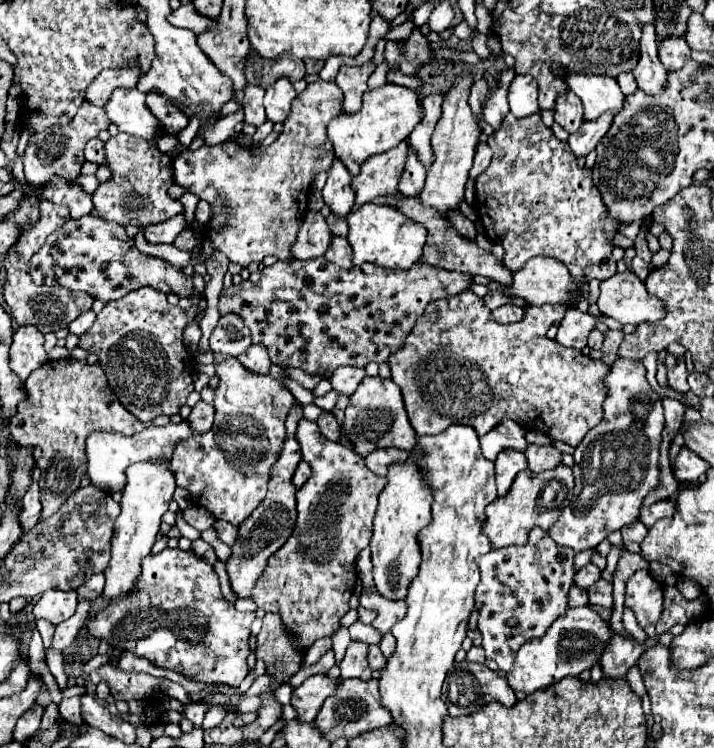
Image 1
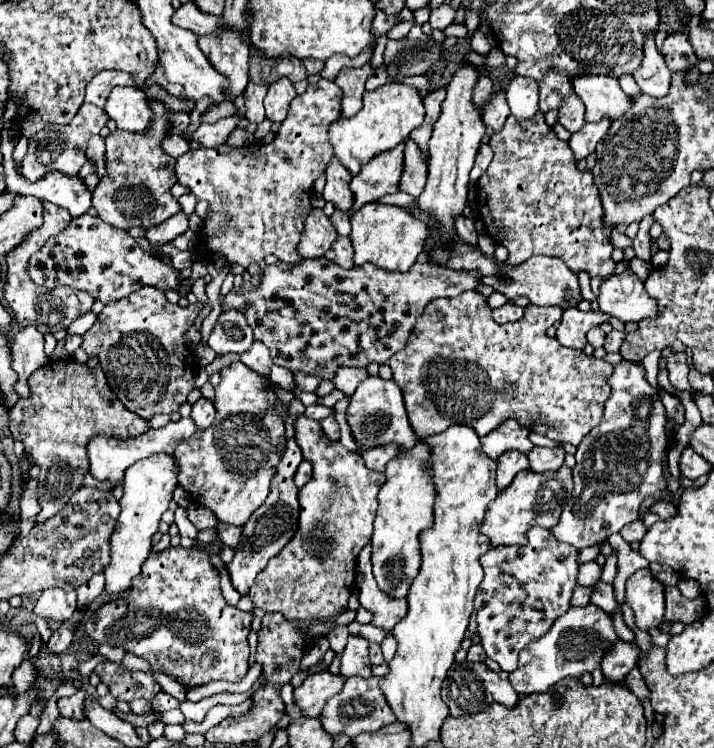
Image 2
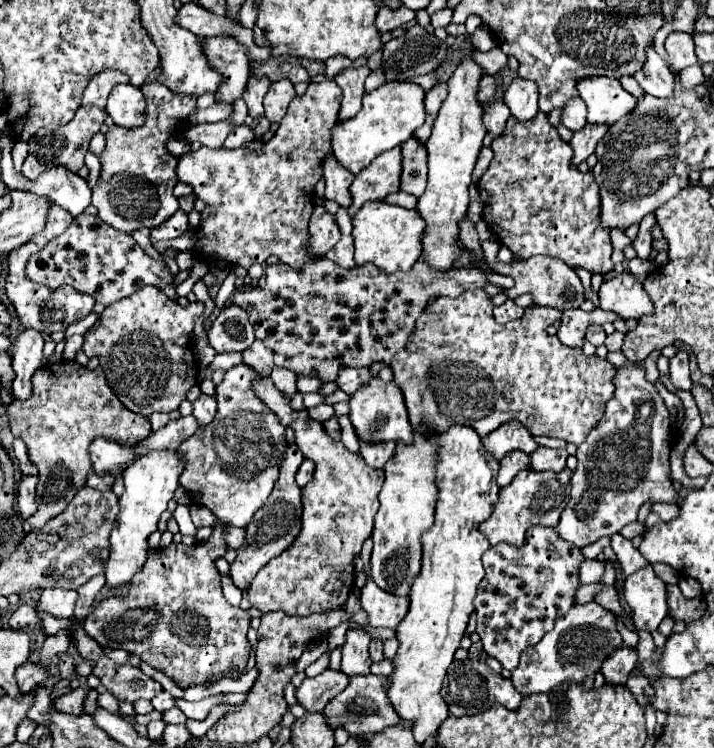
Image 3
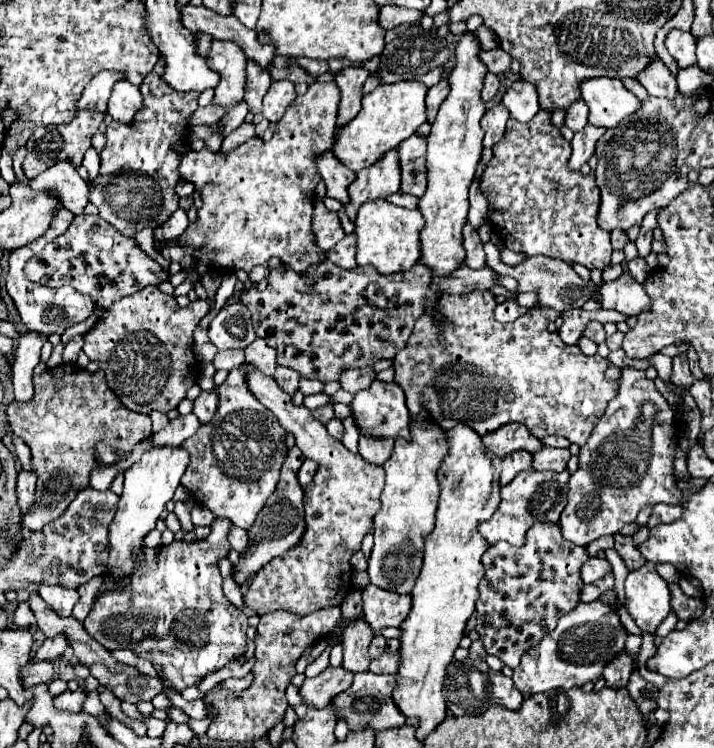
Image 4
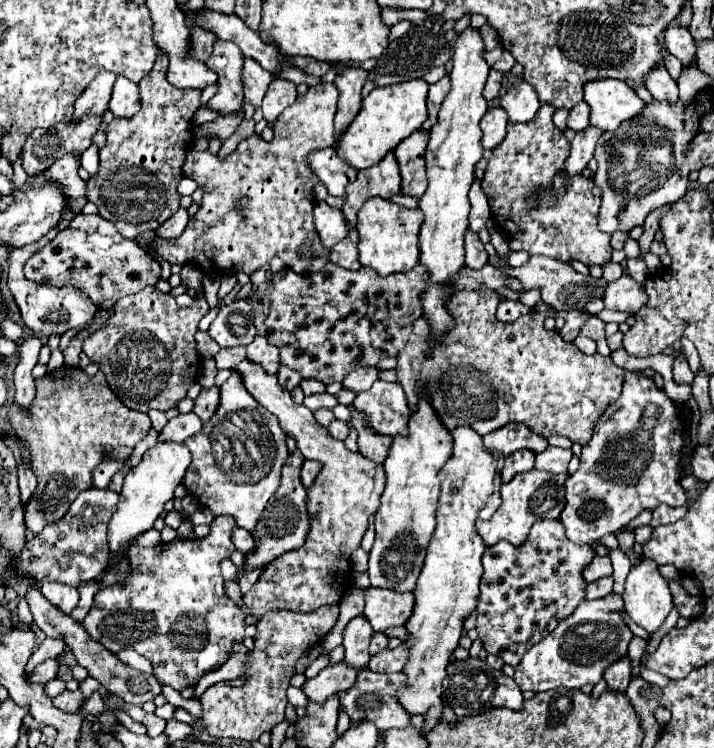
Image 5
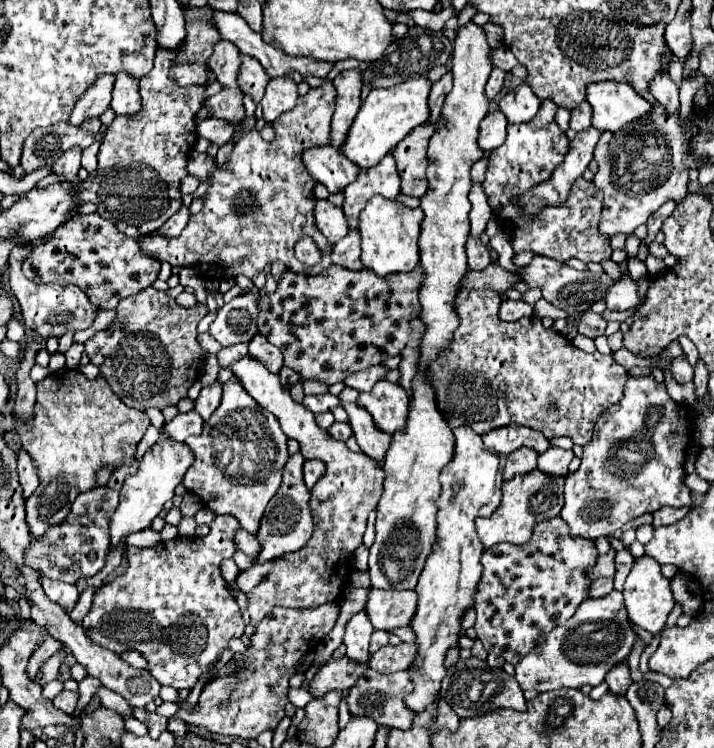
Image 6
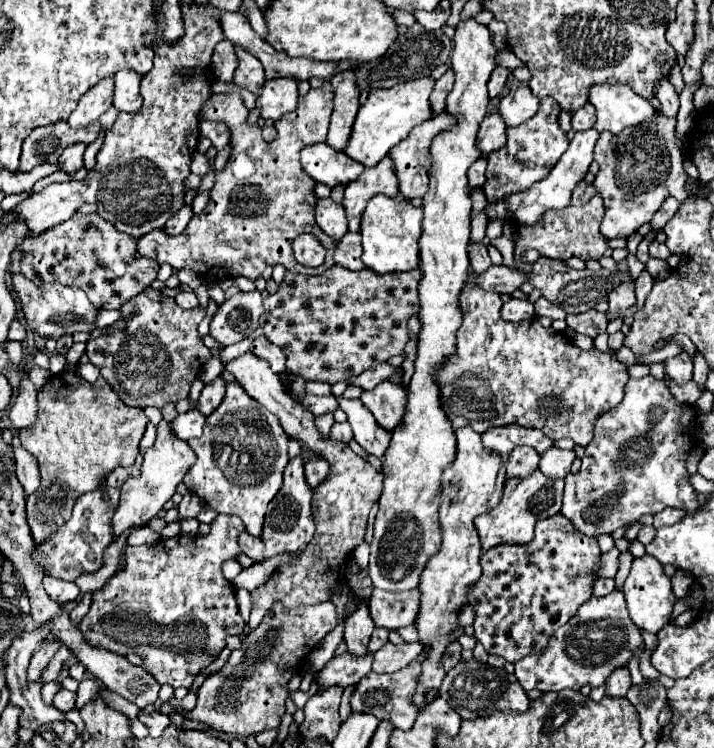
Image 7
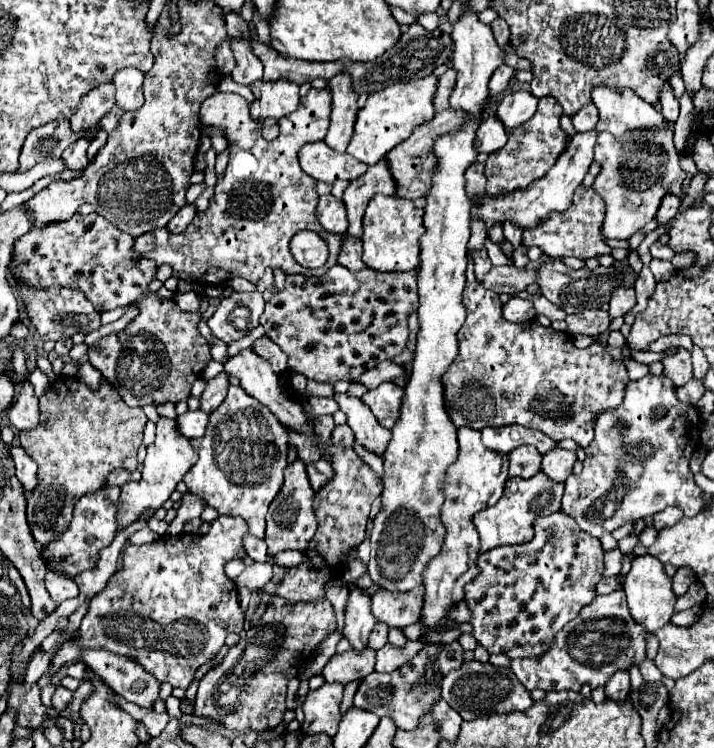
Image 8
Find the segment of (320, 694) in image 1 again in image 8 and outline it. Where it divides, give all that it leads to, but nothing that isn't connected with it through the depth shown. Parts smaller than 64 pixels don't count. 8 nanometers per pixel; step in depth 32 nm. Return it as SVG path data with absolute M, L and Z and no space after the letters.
M366 646L362 654L358 654L358 650L348 648L346 652L332 656L332 660L322 670L322 676L326 682L346 684L352 680L366 678L366 674L374 672L374 664L376 664L376 650L370 650L370 646Z

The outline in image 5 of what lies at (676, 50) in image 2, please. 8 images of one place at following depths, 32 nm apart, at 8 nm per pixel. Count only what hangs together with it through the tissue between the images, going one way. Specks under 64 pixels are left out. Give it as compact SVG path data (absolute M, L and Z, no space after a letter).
M672 22L666 28L666 50L670 54L674 54L684 66L694 60L696 44L694 44L694 38L692 38L688 26L682 26L682 24Z

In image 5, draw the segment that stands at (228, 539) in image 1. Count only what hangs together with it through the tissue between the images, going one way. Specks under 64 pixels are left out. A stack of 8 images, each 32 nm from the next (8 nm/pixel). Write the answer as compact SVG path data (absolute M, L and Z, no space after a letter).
M236 528L236 530L234 530L232 542L234 542L236 550L240 550L240 552L244 552L244 554L252 554L252 552L254 552L254 546L256 546L252 534L246 532L246 530L242 530L242 528Z

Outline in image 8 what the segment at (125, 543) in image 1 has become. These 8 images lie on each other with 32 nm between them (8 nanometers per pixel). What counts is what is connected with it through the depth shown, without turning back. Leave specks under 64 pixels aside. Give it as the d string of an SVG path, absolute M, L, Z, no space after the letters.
M160 418L156 424L156 440L148 446L148 454L144 458L144 468L142 468L142 480L140 482L128 482L122 486L122 506L118 510L118 524L120 528L132 524L134 520L140 518L140 514L148 508L156 512L172 494L176 484L184 478L184 474L194 466L196 462L196 452L190 444L190 438L182 438L178 434L178 424L176 420L170 418Z

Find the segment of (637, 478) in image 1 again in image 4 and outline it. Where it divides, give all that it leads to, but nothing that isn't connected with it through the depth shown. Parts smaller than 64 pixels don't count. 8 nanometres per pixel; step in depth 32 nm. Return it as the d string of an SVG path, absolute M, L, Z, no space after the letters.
M624 368L618 396L608 404L604 416L594 426L592 436L580 448L580 466L568 480L568 504L558 522L562 526L564 538L578 546L588 546L600 536L616 534L624 524L634 522L644 506L656 506L660 502L672 506L682 504L684 494L676 486L674 476L674 454L680 444L678 430L680 422L676 420L676 412L656 390L654 382L648 380L642 370Z

